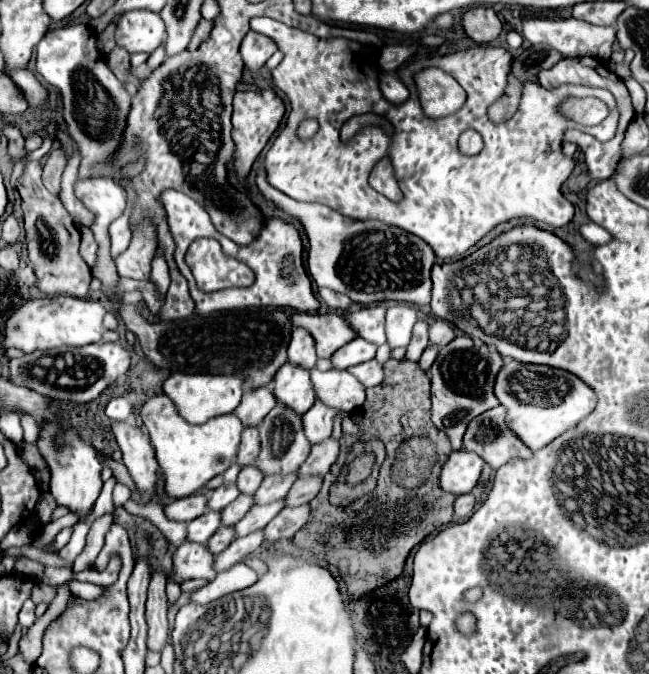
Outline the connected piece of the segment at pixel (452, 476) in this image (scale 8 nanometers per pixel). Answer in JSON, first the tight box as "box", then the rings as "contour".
{"box":[441,449,485,495],"contour":[[[467,449],[453,451],[443,465],[441,487],[453,495],[469,493],[477,485],[483,465],[485,461],[477,453],[469,453]]]}

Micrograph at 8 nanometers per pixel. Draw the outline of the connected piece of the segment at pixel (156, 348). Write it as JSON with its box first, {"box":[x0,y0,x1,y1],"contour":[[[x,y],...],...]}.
{"box":[119,299,291,389],"contour":[[[119,299],[119,315],[125,321],[127,329],[133,331],[141,343],[143,353],[157,367],[167,371],[181,373],[231,373],[245,379],[245,389],[255,389],[273,381],[277,369],[287,361],[287,347],[291,337],[291,315],[281,307],[251,307],[251,309],[233,309],[217,311],[209,315],[191,315],[177,321],[159,321],[149,323],[141,317],[137,305],[125,303]]]}

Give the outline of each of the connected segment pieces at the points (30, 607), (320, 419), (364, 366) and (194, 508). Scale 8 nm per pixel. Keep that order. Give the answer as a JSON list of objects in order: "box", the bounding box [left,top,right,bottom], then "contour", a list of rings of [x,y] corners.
[{"box":[19,599,37,629],"contour":[[[27,599],[25,605],[23,605],[23,609],[21,609],[21,613],[19,613],[19,627],[21,629],[29,629],[35,623],[35,619],[37,619],[37,615],[35,615],[35,603],[31,599]]]},{"box":[303,401,341,443],"contour":[[[315,401],[315,405],[303,415],[303,427],[305,427],[307,439],[311,443],[321,443],[323,439],[331,437],[333,423],[339,413],[341,411],[329,409],[329,405],[321,405],[319,401]]]},{"box":[347,359,385,387],"contour":[[[377,359],[367,361],[367,363],[359,363],[347,369],[351,375],[355,375],[365,387],[375,387],[381,383],[381,379],[385,379],[385,371],[383,371],[383,363],[379,363]]]},{"box":[165,493,207,521],"contour":[[[193,493],[189,497],[175,499],[165,507],[165,515],[175,521],[193,521],[207,511],[207,497],[203,493]]]}]

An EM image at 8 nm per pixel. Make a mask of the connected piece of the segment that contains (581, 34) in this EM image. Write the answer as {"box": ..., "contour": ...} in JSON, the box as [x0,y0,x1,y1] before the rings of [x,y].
{"box":[523,19,615,61],"contour":[[[529,19],[523,21],[523,37],[537,45],[537,43],[547,43],[553,45],[563,57],[579,57],[579,55],[589,55],[597,57],[601,61],[607,61],[611,55],[611,47],[615,41],[615,27],[599,27],[593,23],[585,23],[581,19]]]}

